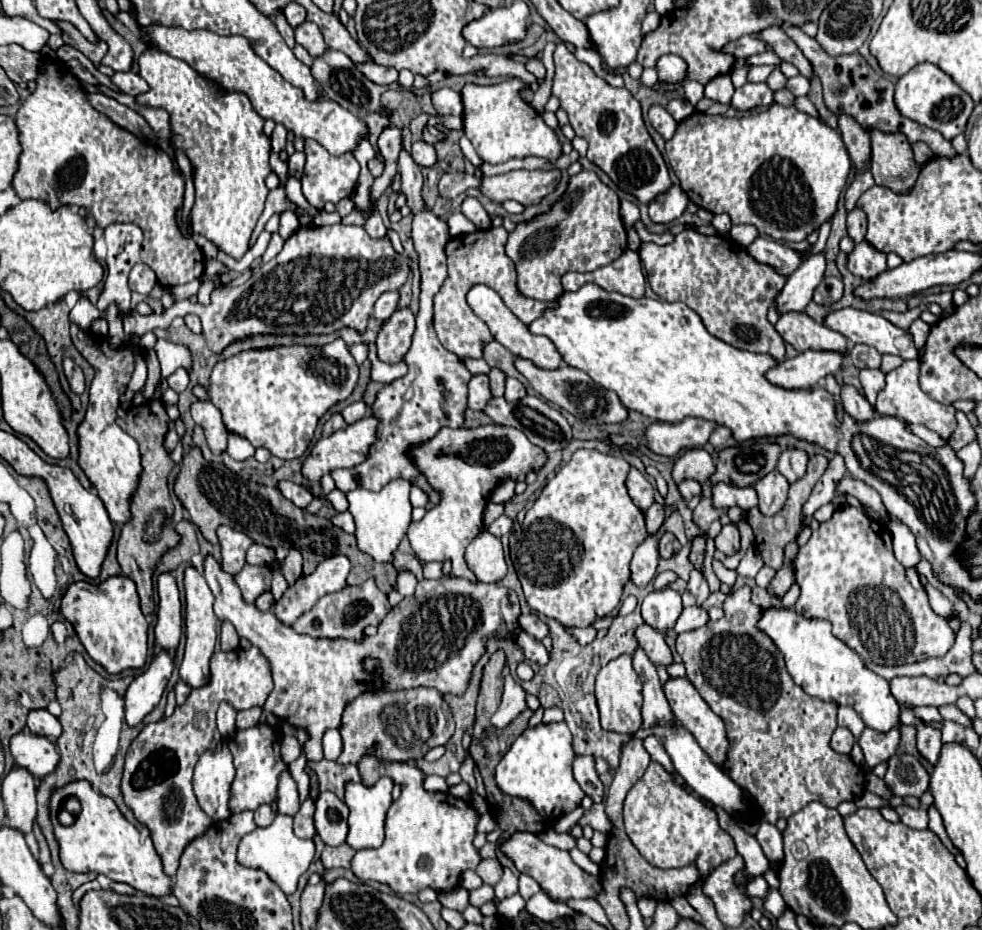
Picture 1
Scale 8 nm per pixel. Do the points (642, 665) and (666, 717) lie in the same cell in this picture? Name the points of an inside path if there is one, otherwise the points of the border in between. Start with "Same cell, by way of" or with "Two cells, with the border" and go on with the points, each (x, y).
Same cell, by way of (657, 690)

